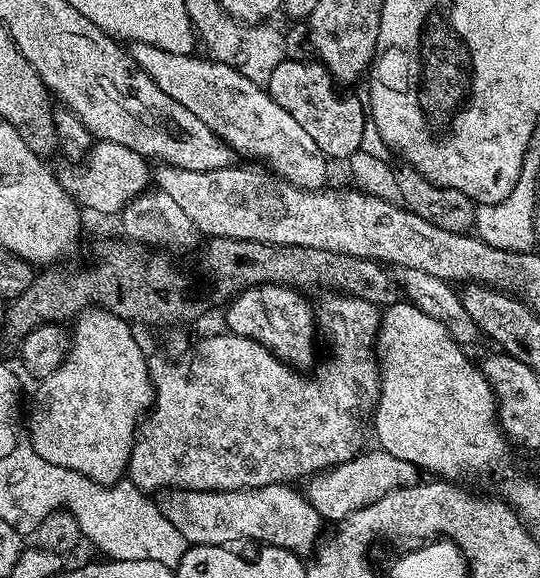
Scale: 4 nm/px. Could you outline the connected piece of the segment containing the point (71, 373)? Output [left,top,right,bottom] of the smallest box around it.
[27,305,153,484]

